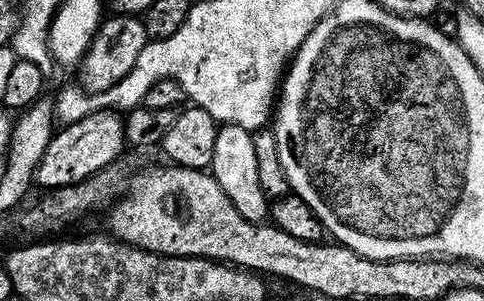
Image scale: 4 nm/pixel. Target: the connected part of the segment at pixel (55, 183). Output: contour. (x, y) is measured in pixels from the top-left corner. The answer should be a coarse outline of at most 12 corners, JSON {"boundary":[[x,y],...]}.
{"boundary":[[101,109],[53,133],[34,171],[45,191],[114,164],[122,114]]}

